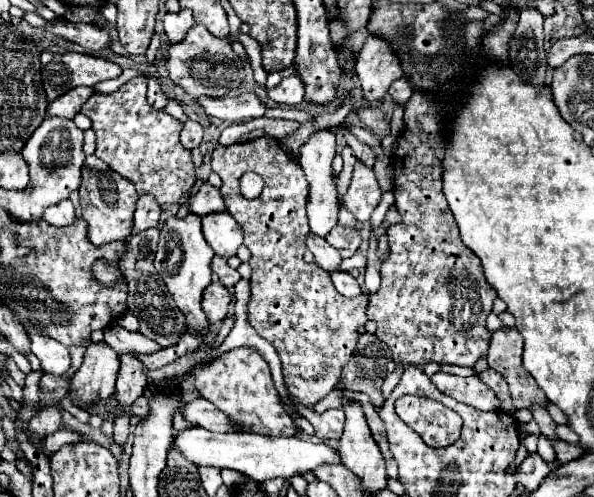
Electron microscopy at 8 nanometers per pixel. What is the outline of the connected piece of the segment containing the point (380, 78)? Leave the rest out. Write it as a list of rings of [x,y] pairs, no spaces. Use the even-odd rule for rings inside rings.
[[[369,34],[365,46],[361,48],[355,70],[361,80],[363,96],[367,100],[383,98],[391,82],[403,76],[401,60],[393,52],[393,46],[375,34]]]

